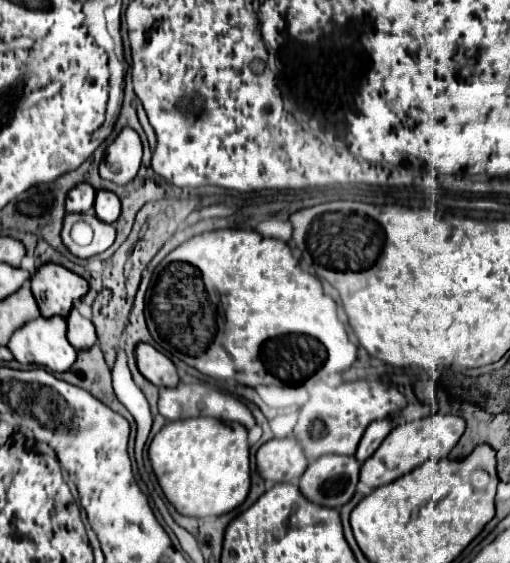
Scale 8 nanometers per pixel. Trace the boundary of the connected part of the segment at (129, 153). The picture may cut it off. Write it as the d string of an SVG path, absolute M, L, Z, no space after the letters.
M123 128L117 138L105 148L99 164L99 174L115 184L127 184L137 176L141 166L141 140L133 128Z

